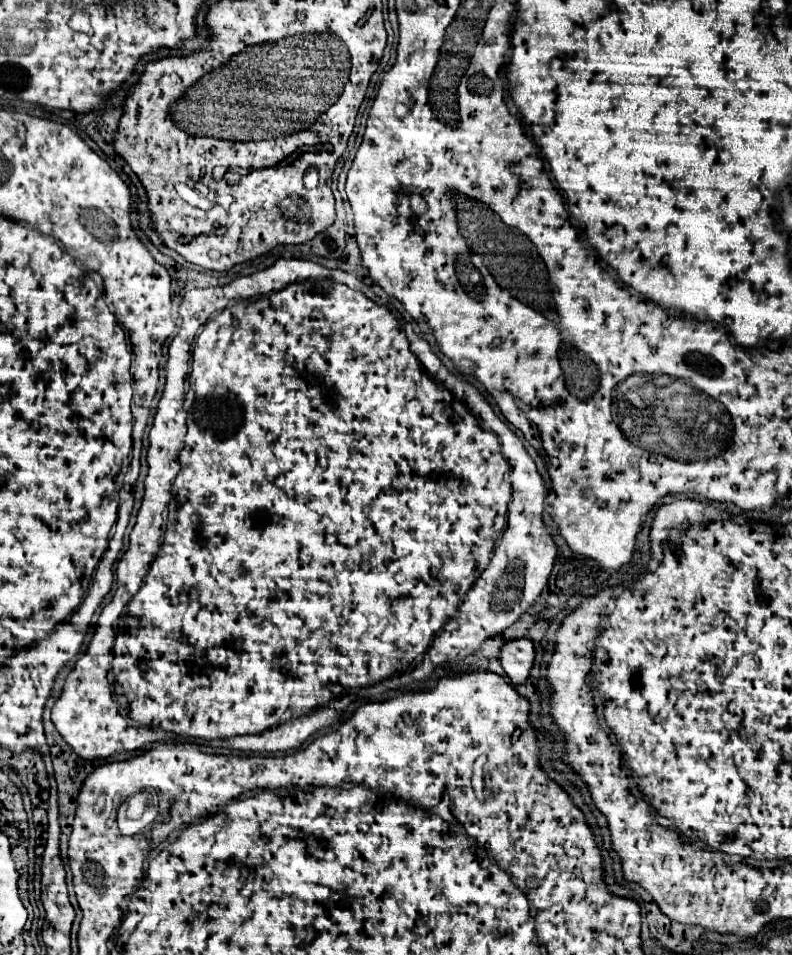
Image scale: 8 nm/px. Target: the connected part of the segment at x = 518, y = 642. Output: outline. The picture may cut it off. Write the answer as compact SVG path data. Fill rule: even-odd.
M520 637L520 639L510 639L502 649L500 649L500 663L510 677L514 685L524 683L528 679L528 673L532 669L534 661L534 645L530 639Z

